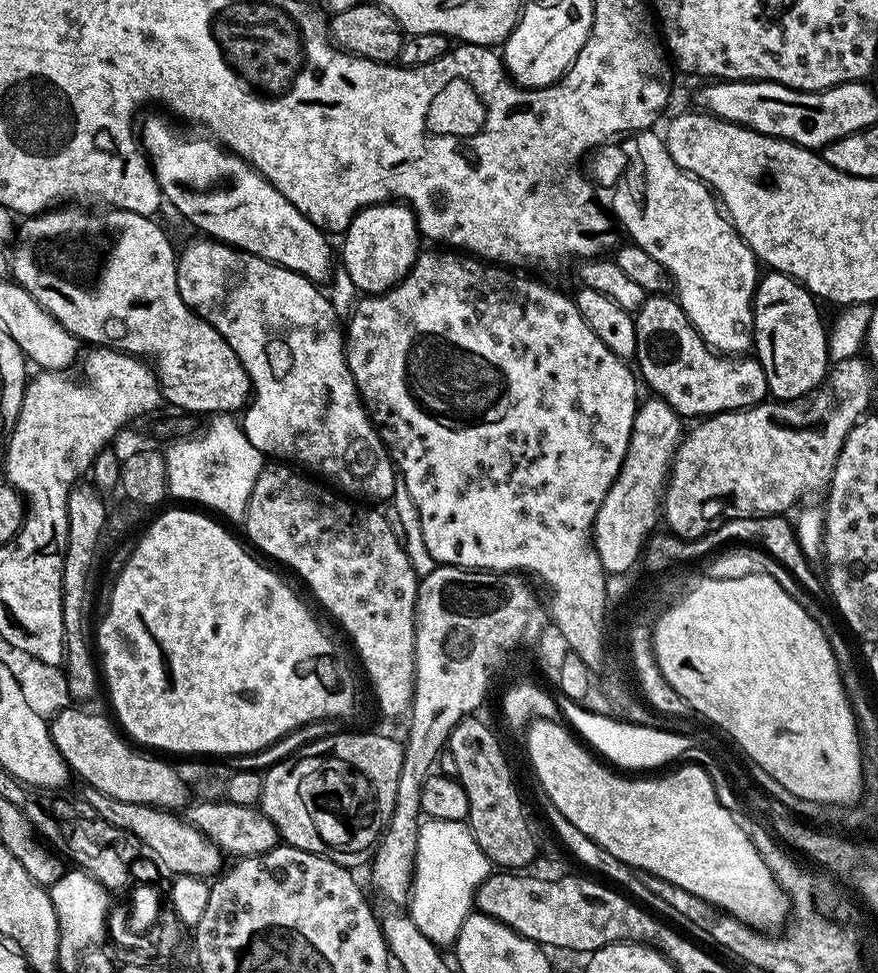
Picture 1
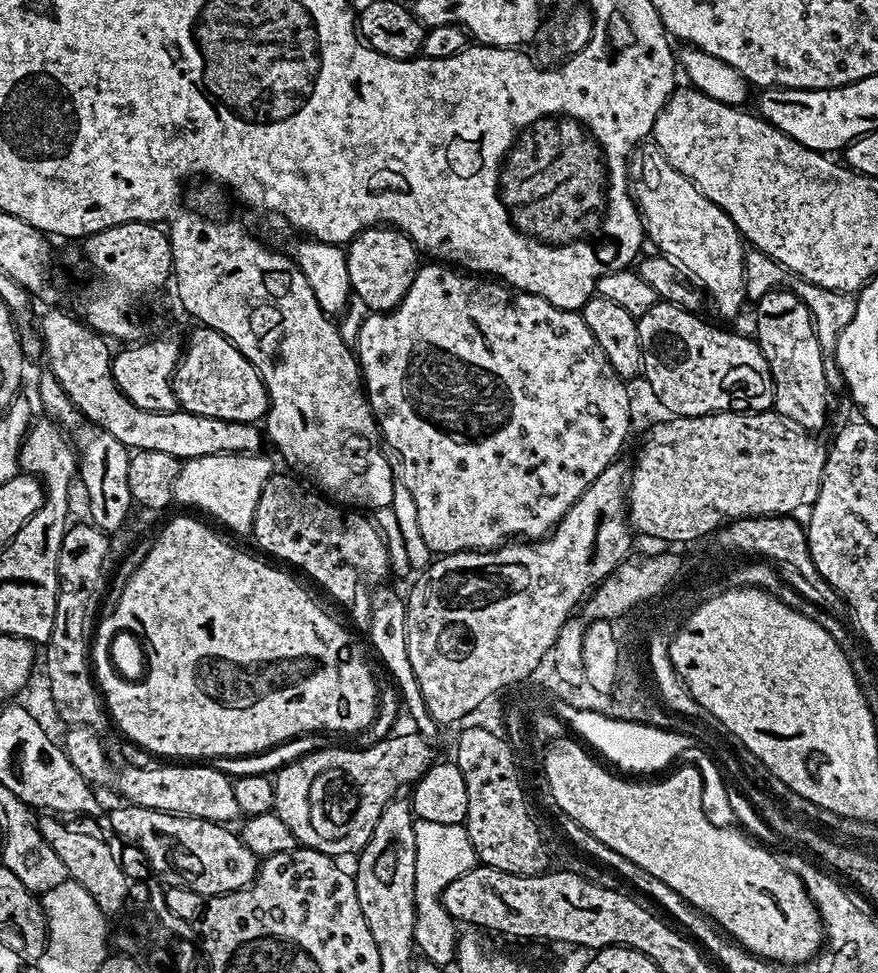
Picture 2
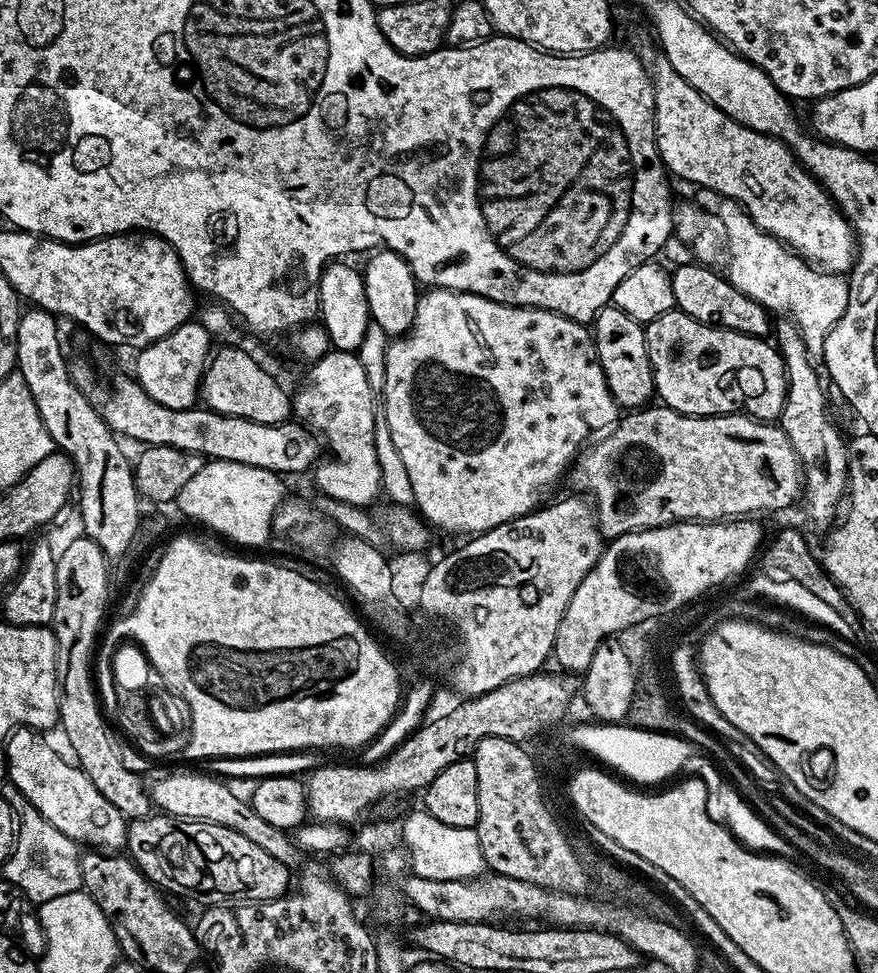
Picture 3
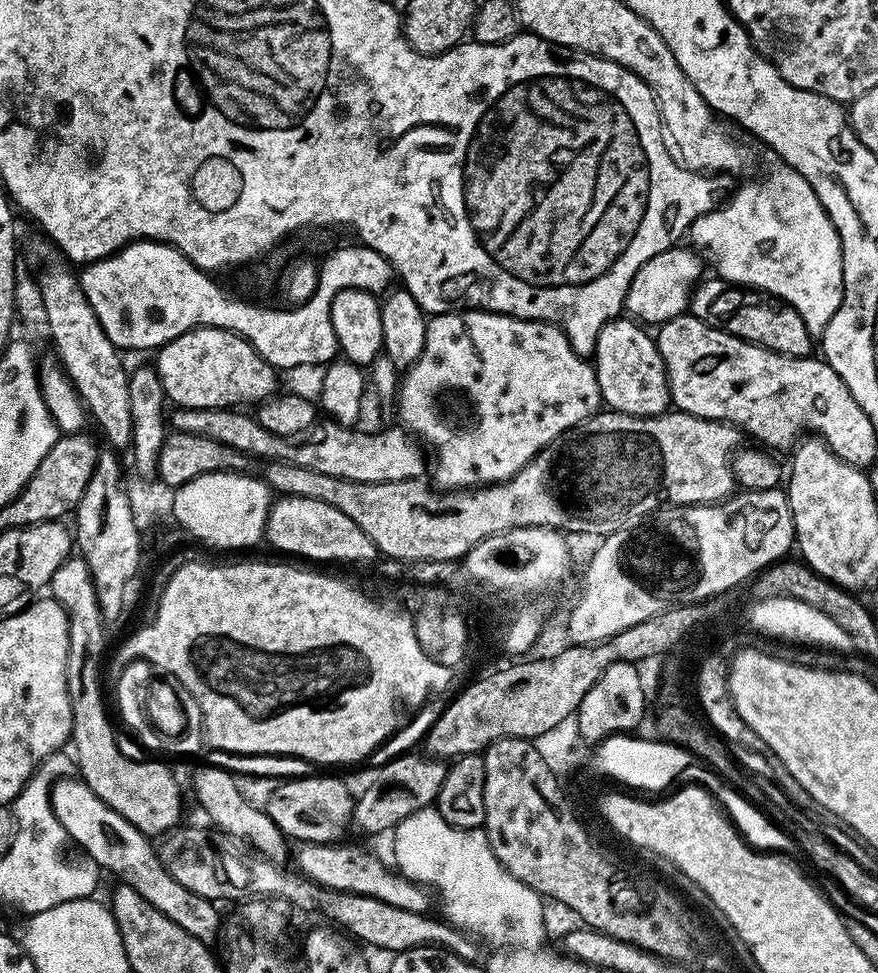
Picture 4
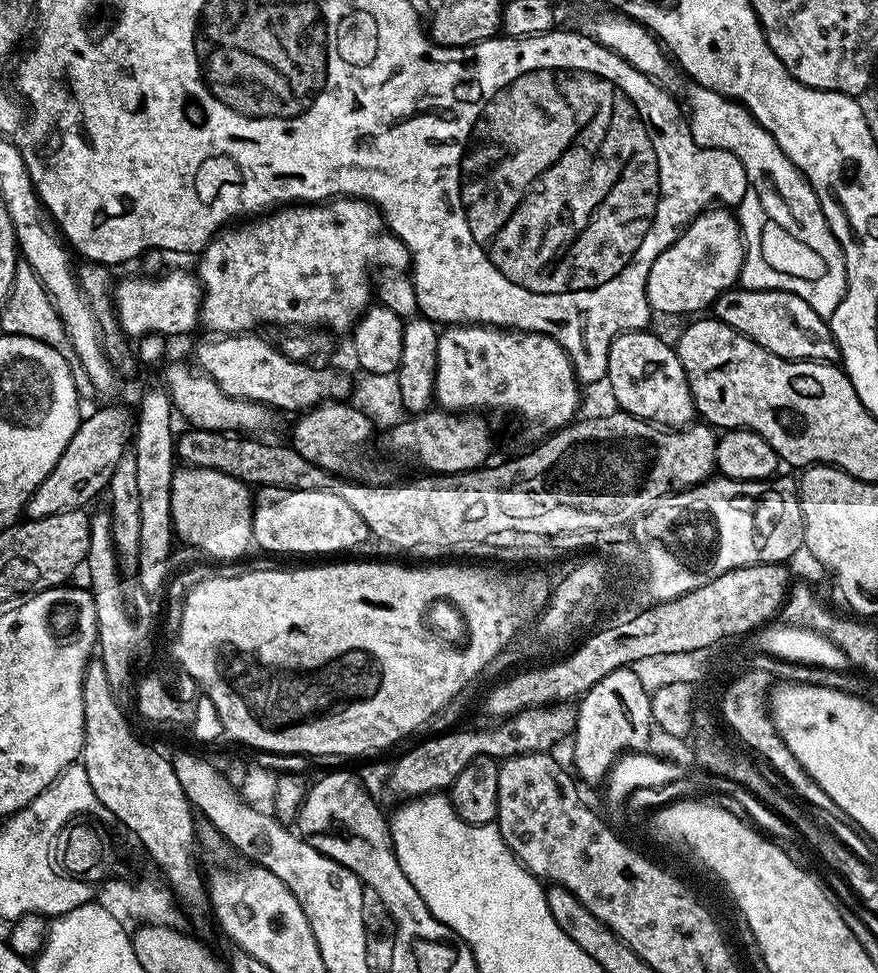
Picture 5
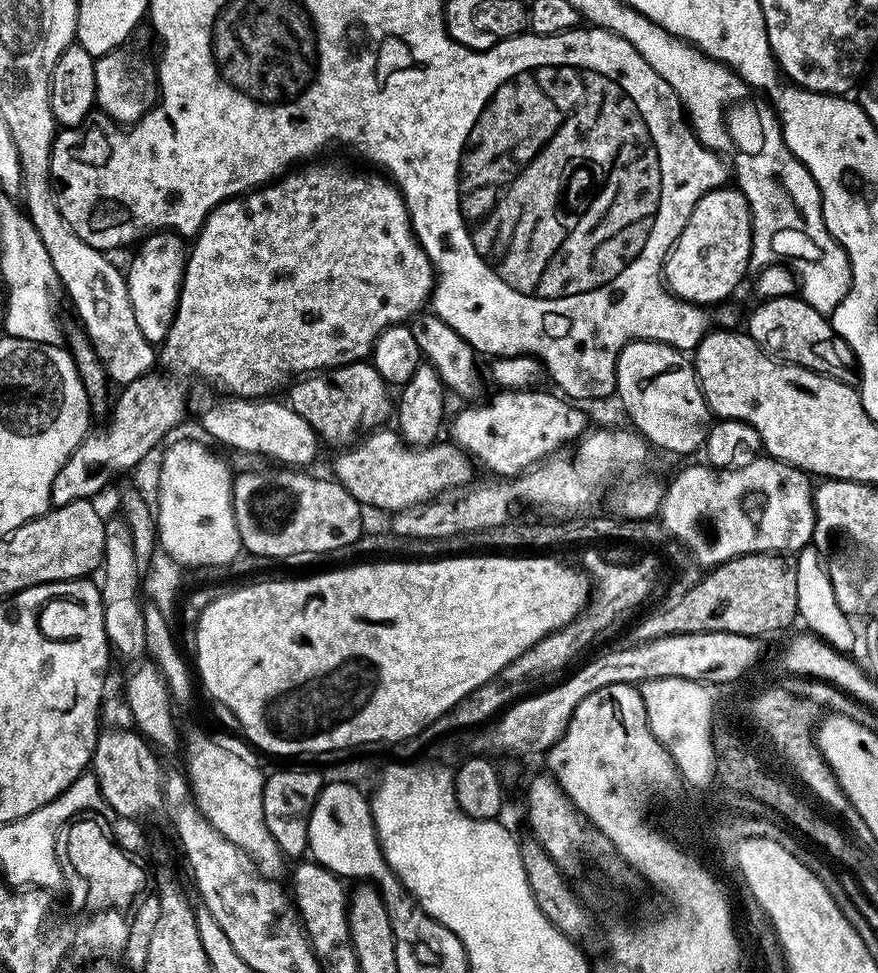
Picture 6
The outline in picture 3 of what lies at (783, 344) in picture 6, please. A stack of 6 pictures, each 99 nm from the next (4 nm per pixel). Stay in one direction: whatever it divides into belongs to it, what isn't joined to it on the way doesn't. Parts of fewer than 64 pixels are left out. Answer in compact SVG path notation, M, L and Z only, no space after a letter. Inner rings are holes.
M680 264L671 269L672 289L676 299L676 308L690 318L703 324L719 325L747 336L767 337L773 331L773 321L768 309L763 308L754 298L742 294L737 288L727 283L723 275L711 272L711 267L692 264Z

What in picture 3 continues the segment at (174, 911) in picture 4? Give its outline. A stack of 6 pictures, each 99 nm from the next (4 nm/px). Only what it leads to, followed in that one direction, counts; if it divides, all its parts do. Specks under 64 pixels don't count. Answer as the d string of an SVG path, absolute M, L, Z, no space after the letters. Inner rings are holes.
M21 726L8 737L7 779L30 801L34 810L50 822L50 826L62 830L62 834L76 841L77 845L92 850L123 849L128 842L129 825L124 813L102 798L98 786L94 786L83 768L71 759L63 760L40 736L43 735L37 729Z

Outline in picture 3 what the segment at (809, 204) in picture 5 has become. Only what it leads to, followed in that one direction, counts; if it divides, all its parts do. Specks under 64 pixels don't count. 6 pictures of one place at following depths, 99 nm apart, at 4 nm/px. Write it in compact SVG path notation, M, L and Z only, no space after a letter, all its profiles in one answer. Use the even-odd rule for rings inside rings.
M716 198L713 199L713 204L711 211L714 213L716 211L715 219L718 221L719 227L722 229L722 240L726 245L726 256L728 252L728 272L726 271L726 280L727 283L731 284L733 288L737 288L742 294L746 294L750 298L754 298L763 308L768 309L769 313L776 314L776 312L781 312L779 315L781 317L787 318L795 324L796 329L802 334L802 342L806 346L809 356L816 358L823 353L824 343L826 338L830 334L832 327L838 322L838 318L842 318L842 314L846 310L848 305L848 281L843 275L837 274L835 272L826 272L823 271L811 264L808 261L802 259L801 256L797 256L787 244L783 244L780 240L775 240L770 234L763 232L756 223L748 217L747 212L744 211L744 208L736 200L730 200L727 198Z

